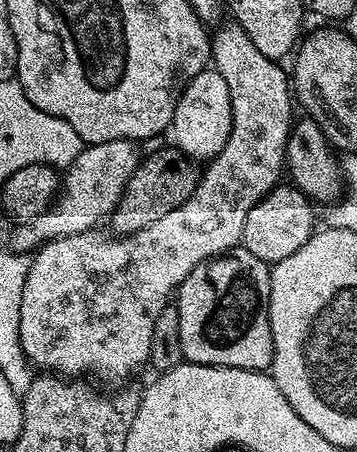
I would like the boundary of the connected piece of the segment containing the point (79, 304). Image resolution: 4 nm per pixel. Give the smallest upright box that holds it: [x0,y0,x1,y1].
[19,20,293,388]

